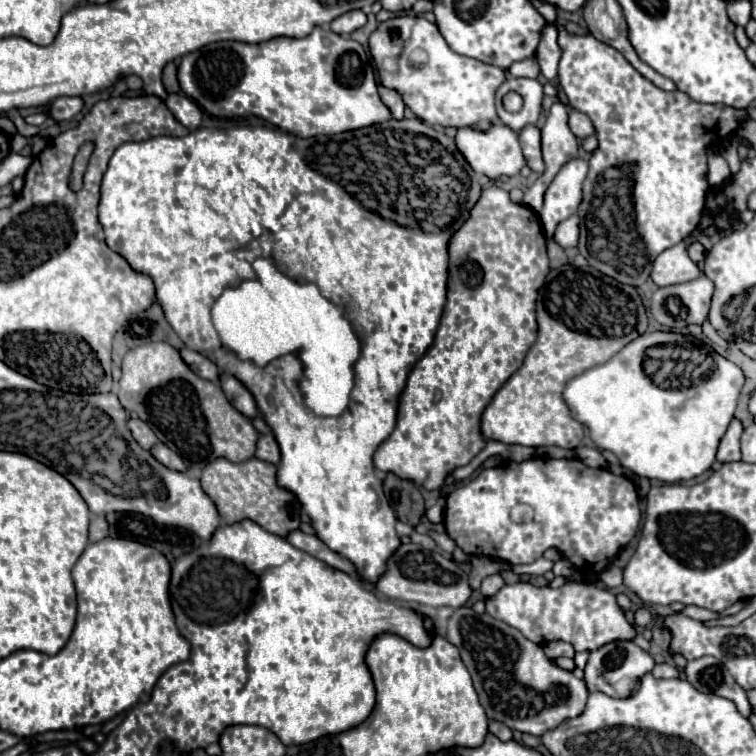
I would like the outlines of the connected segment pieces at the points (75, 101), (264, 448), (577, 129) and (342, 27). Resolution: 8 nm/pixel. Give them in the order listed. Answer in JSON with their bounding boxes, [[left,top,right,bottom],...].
[[48,97,82,121],[256,433,280,465],[568,109,594,141],[330,9,366,35]]

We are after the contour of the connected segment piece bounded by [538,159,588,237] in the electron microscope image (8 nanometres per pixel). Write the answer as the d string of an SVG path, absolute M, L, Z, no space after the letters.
M570 159L544 195L544 207L540 209L540 223L546 237L554 235L554 229L558 223L568 219L578 211L578 205L582 201L582 183L588 175L588 163L584 159Z

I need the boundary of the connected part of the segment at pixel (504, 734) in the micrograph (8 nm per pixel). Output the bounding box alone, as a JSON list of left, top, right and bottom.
[490,721,512,741]

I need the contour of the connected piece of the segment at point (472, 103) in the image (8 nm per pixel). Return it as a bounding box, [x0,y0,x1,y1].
[370,17,506,129]

